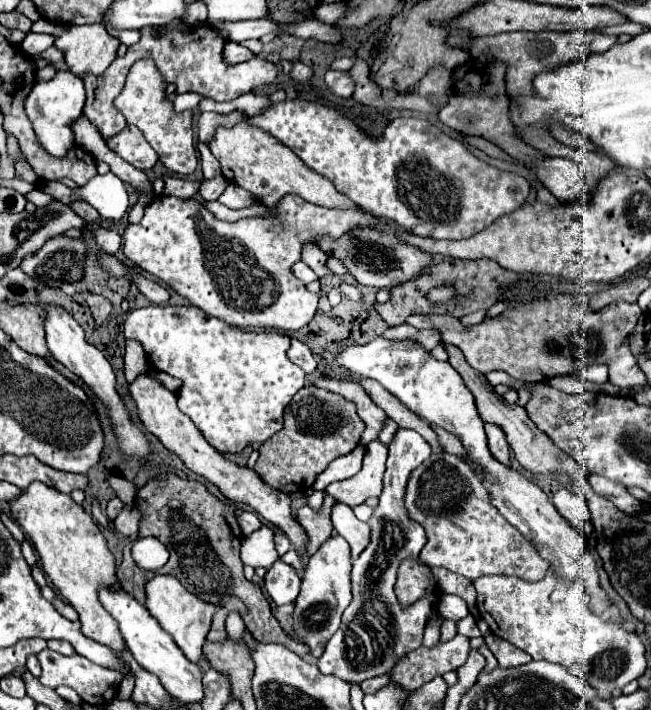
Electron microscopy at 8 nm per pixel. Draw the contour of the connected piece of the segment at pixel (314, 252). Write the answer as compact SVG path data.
M306 244L302 246L302 260L322 278L322 276L330 276L332 272L324 266L324 262L328 260L328 256L314 244Z

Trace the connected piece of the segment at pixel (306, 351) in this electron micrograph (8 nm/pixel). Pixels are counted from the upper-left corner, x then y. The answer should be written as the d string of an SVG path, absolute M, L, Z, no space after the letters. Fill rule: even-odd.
M292 338L292 346L288 350L288 356L290 356L290 360L294 364L298 364L308 374L312 374L316 370L316 366L318 366L318 362L312 356L312 350L306 344L302 344L300 340L296 340L296 338Z

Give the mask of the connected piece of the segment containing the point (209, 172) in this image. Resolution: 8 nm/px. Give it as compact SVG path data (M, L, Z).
M198 144L198 150L200 150L200 158L202 158L202 172L204 172L204 178L214 178L218 176L222 170L218 166L218 160L214 158L214 154L210 152L210 148L206 144Z

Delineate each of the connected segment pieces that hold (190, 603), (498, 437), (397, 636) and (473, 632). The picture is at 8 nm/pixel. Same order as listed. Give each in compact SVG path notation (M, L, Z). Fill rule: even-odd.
M156 574L146 584L146 608L158 620L162 630L166 630L180 650L188 656L188 660L198 662L202 658L202 644L206 642L206 634L212 624L212 616L218 610L212 602L202 602L198 596L190 594L174 576Z
M486 424L486 434L488 434L488 450L490 450L490 454L498 462L502 462L504 466L510 466L510 454L508 454L508 448L506 448L504 432L498 430L496 424Z
M398 428L390 446L384 474L384 490L380 504L374 508L368 526L372 530L370 544L352 566L352 604L342 614L338 632L330 638L324 654L316 660L322 674L338 676L346 682L364 682L374 676L388 674L392 666L410 650L422 644L422 634L428 618L436 612L438 592L428 594L408 610L400 606L394 594L396 570L404 558L416 558L428 542L426 530L414 522L404 508L404 490L408 476L430 456L430 444L414 430Z
M466 616L462 620L457 622L457 633L466 636L466 638L474 638L474 636L480 636L480 630L478 630L477 622L472 616Z

